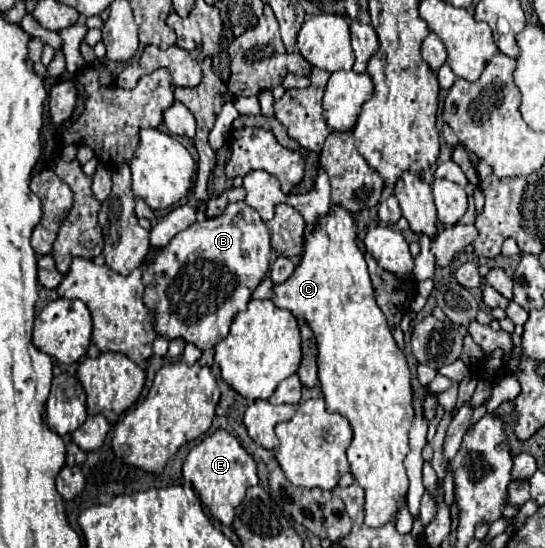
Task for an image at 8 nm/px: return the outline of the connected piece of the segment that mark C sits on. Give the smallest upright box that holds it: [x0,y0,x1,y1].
[273,205,413,527]

